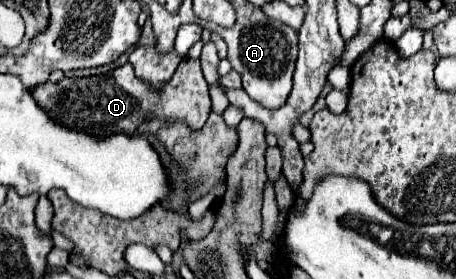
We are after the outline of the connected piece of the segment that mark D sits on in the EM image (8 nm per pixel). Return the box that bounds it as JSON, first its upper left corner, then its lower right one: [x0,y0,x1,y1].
[31,58,211,136]

